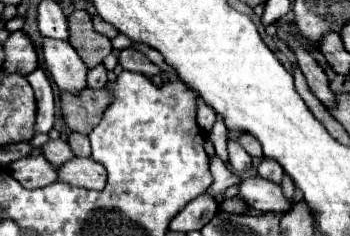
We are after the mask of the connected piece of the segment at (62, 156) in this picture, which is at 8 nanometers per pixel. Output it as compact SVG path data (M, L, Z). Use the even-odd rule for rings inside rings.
M48 139L44 145L42 145L42 155L44 159L48 159L52 163L52 167L60 167L62 163L66 163L68 159L74 157L74 153L70 151L70 145L62 139Z

